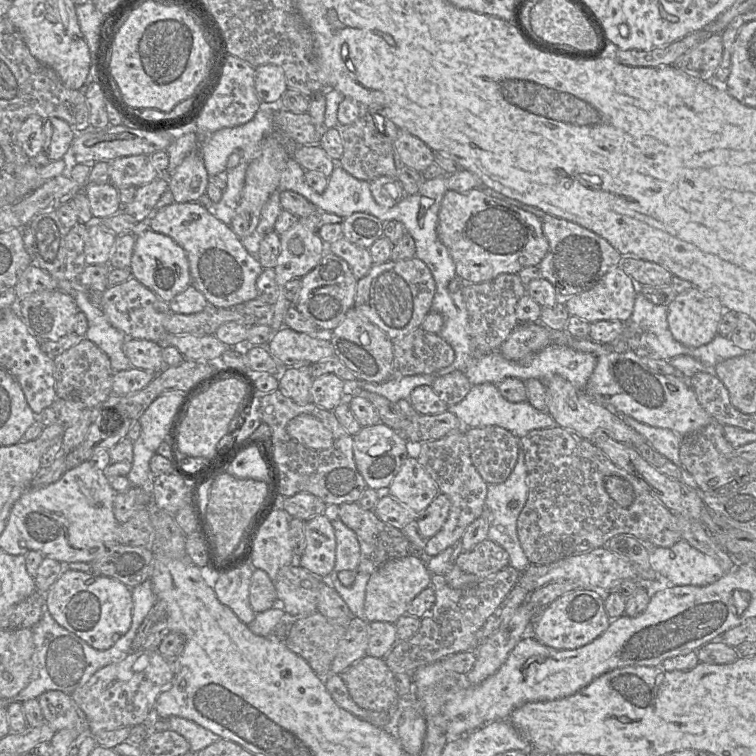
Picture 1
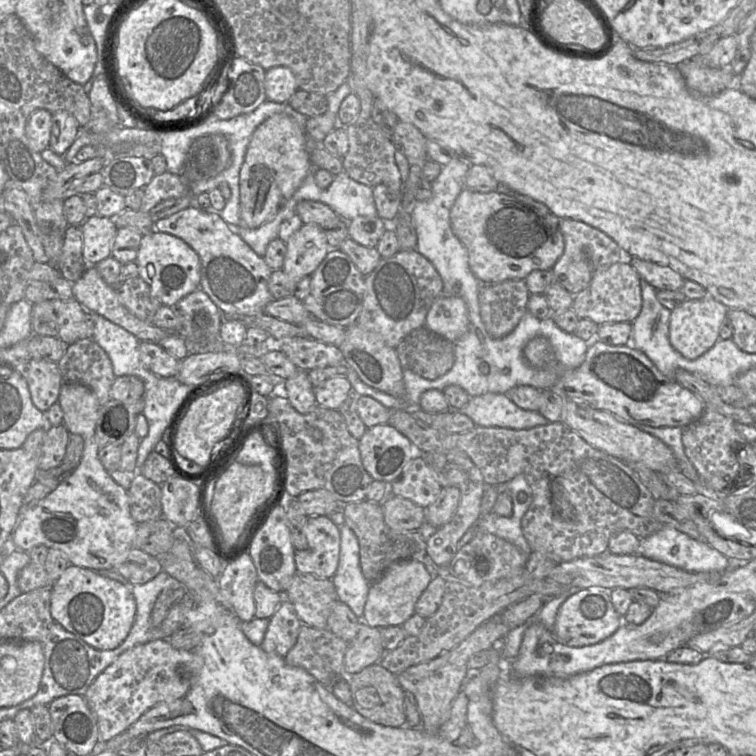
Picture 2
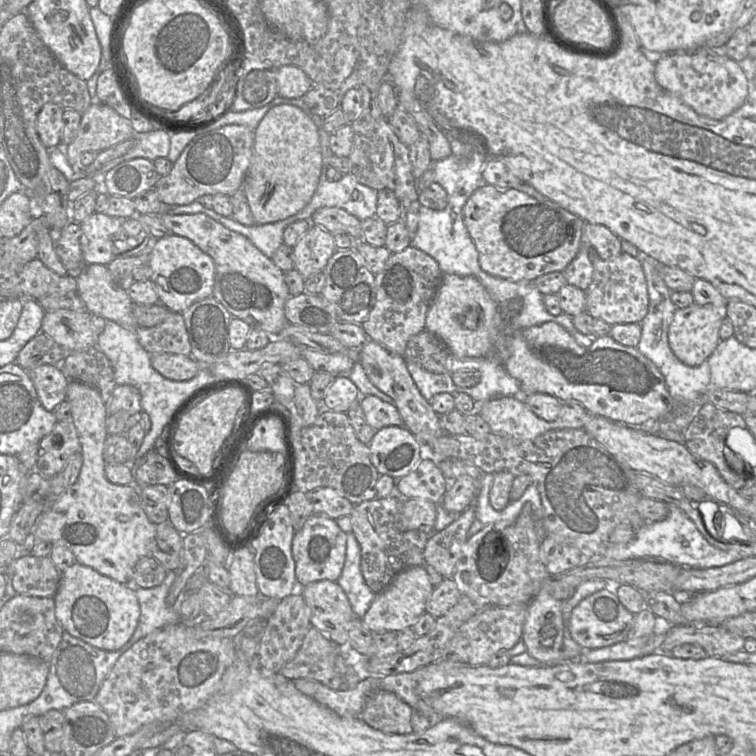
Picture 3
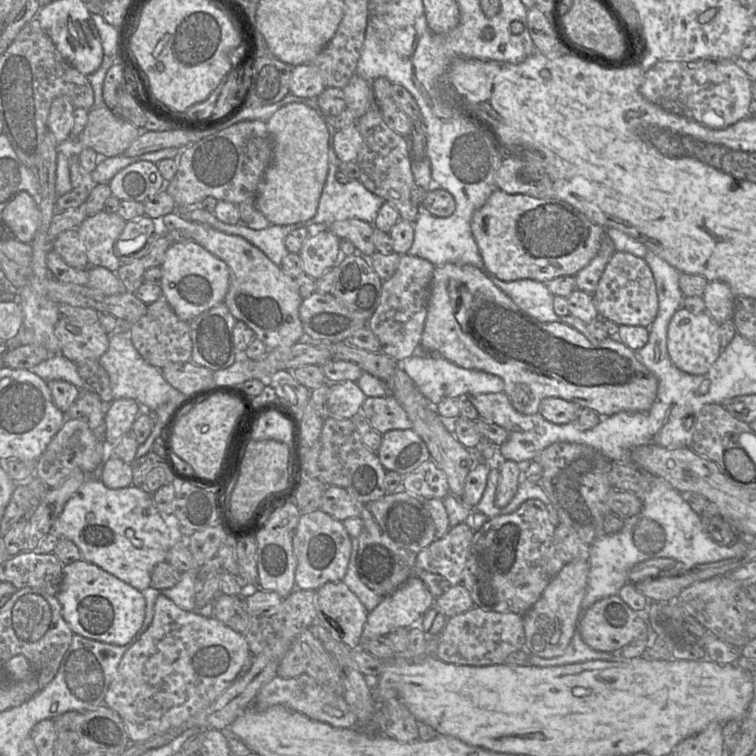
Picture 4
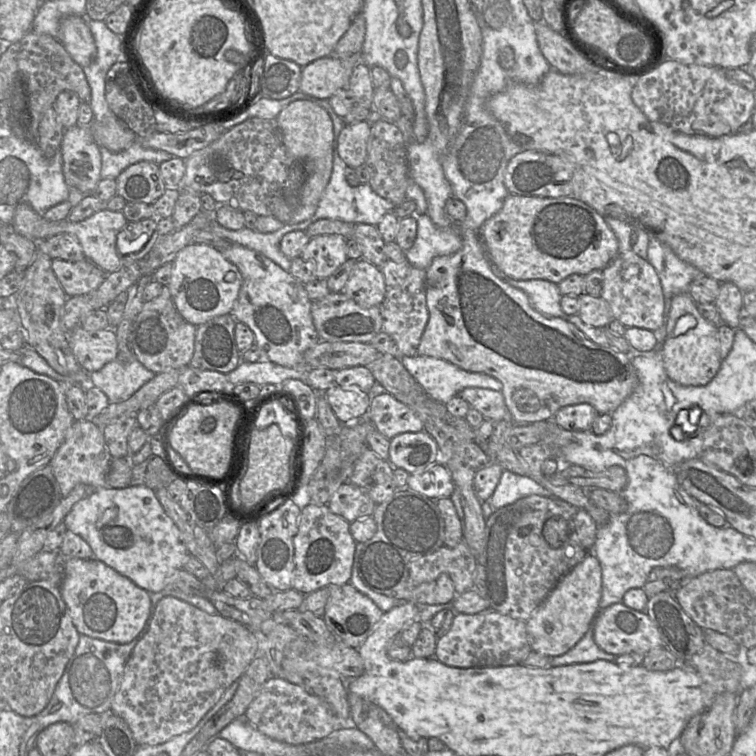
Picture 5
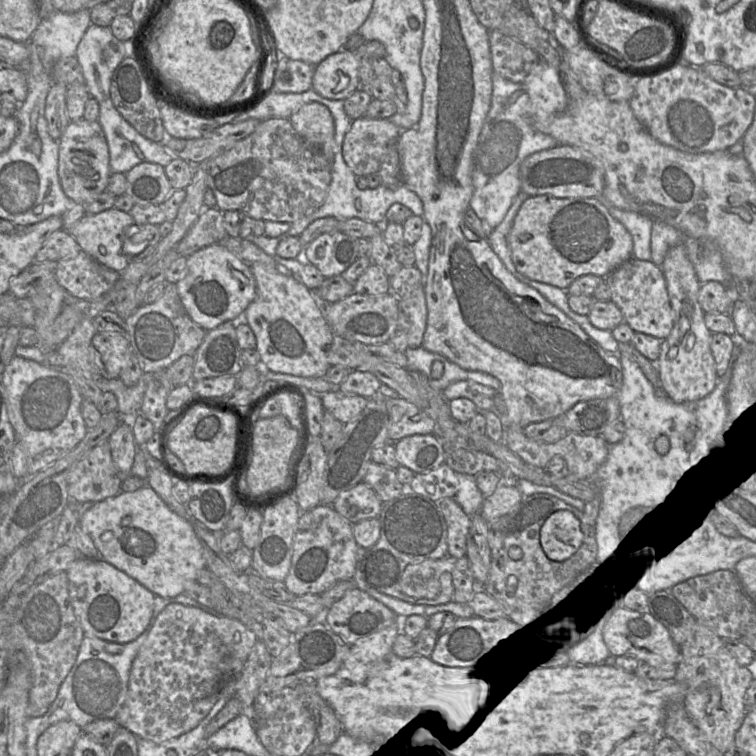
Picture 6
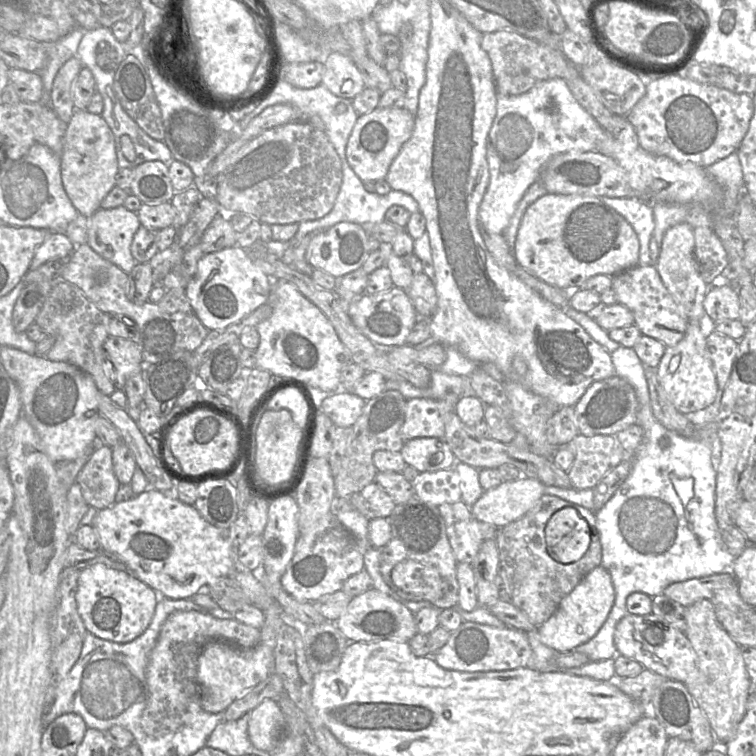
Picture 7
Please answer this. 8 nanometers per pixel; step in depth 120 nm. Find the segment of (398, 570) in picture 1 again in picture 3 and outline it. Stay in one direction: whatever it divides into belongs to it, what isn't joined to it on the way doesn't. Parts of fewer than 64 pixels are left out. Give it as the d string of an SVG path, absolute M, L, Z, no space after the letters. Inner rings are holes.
M420 566L406 568L398 573L383 591L375 594L361 621L373 633L401 631L412 627L425 612L426 602L433 588L424 568Z

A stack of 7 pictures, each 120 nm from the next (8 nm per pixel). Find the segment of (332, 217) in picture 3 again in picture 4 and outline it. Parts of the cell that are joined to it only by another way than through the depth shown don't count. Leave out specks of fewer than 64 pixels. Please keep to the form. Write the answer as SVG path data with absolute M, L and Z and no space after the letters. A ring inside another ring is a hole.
M351 218L341 221L334 221L326 225L327 229L341 238L351 241L358 252L365 256L371 256L375 251L373 243L374 226L358 218Z

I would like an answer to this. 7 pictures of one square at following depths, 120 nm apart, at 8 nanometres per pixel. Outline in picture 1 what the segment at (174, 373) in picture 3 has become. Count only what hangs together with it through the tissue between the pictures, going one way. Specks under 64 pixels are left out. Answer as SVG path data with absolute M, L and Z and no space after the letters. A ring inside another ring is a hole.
M127 338L123 345L132 367L155 373L167 368L162 357L163 349L157 342L144 339Z

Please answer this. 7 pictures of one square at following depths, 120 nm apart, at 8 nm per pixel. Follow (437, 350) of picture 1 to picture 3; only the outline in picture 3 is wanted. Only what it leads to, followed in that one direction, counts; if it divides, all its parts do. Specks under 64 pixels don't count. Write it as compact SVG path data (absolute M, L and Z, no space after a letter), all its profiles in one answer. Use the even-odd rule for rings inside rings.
M424 329L409 339L403 358L431 373L442 374L449 370L454 357L438 336Z

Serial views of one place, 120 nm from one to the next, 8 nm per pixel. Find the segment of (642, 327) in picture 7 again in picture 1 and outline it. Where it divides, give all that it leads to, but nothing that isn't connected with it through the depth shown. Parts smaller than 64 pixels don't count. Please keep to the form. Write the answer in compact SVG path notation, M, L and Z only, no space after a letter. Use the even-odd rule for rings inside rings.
M617 266L591 289L562 301L570 315L590 324L601 320L627 322L632 315L637 293L638 285Z

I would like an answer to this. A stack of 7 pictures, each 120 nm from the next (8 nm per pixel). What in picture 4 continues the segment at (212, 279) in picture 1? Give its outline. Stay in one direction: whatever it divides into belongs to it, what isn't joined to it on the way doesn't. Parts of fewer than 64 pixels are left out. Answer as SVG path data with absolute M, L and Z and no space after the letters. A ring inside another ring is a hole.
M177 212L155 220L166 230L184 230L193 241L223 260L229 267L230 281L223 303L236 320L244 322L268 350L287 347L304 337L299 308L303 298L295 279L286 275L259 248L245 238L221 232L212 226L190 221Z

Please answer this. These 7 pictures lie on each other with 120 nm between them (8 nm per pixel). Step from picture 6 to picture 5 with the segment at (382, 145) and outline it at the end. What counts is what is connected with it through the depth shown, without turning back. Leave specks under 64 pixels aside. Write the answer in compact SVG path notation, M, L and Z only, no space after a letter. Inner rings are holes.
M361 121L345 124L338 136L338 154L349 168L356 168L365 163L367 143L371 124Z

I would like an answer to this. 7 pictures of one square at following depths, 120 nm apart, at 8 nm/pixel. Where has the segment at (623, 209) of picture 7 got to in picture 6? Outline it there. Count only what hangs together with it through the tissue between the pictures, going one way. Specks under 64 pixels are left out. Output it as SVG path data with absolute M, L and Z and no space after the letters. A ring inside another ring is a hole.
M601 200L613 218L625 226L633 240L633 257L638 260L651 260L651 231L653 220L643 214L617 208Z

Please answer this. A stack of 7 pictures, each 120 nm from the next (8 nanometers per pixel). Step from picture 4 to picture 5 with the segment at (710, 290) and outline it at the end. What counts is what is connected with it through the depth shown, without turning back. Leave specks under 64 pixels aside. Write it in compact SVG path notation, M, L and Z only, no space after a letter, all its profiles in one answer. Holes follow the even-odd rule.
M722 282L714 305L717 307L723 324L737 330L743 316L744 292L730 282Z

